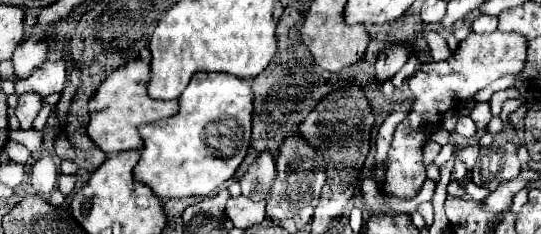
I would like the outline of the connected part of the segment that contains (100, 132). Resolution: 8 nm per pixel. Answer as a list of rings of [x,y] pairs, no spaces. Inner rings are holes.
[[[133,59],[117,67],[107,79],[101,81],[93,97],[89,99],[89,125],[87,135],[89,139],[107,155],[141,149],[143,141],[139,139],[137,125],[141,123],[155,123],[167,117],[173,117],[179,111],[177,101],[157,101],[147,95],[147,81],[149,81],[149,63],[141,59]]]

